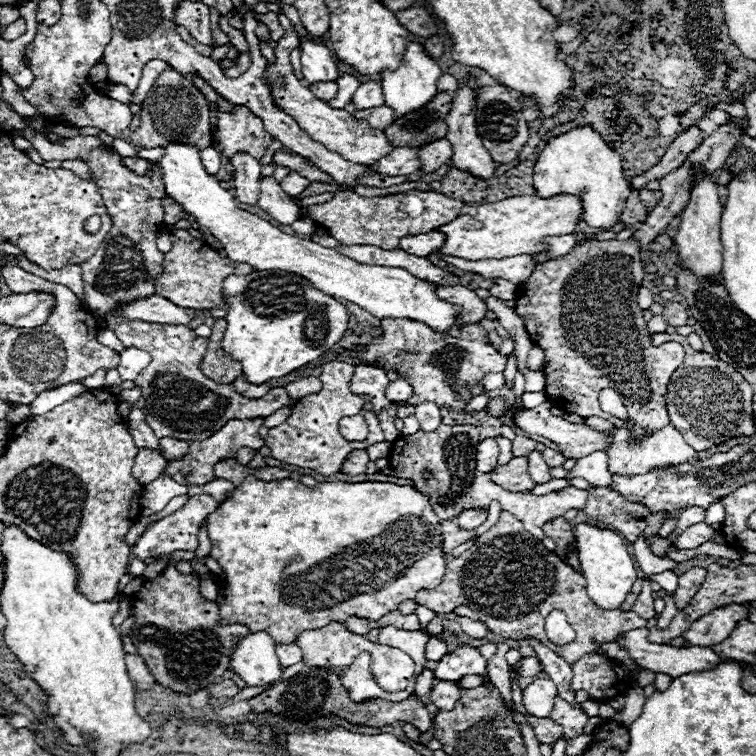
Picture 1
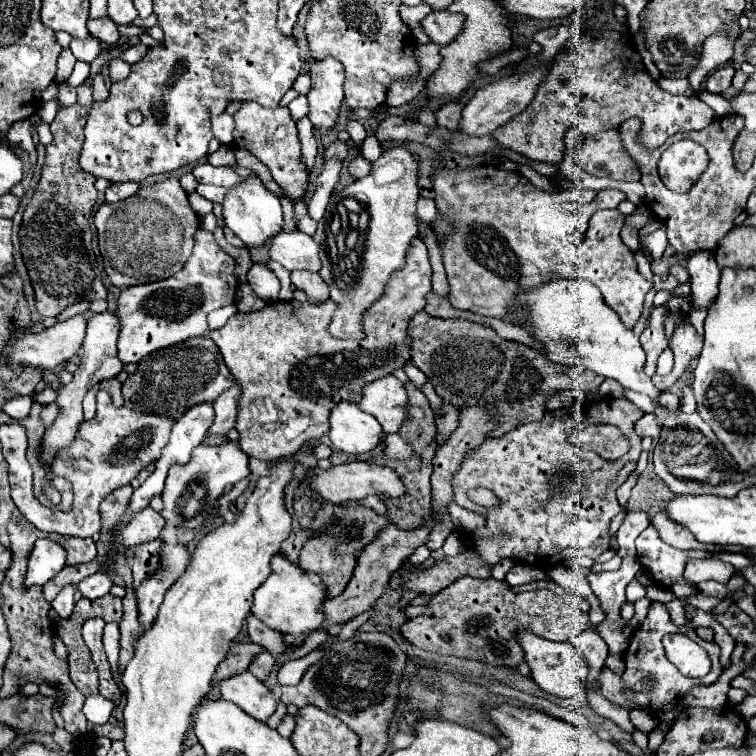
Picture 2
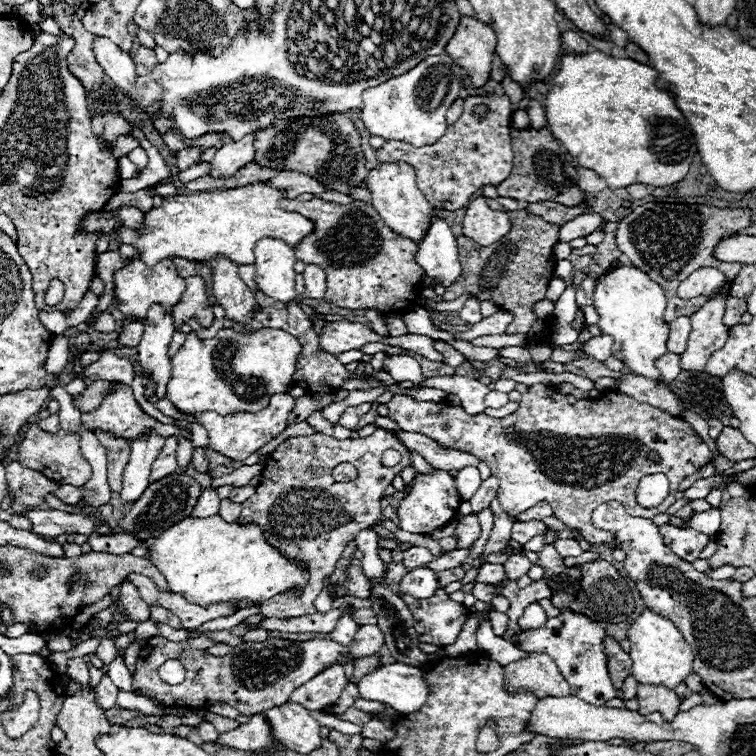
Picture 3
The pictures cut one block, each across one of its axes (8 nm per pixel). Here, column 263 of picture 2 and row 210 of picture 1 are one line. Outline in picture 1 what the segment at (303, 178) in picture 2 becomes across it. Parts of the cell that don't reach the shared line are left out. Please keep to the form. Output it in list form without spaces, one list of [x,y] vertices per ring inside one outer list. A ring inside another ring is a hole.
[[[26,130],[24,138],[32,142],[32,146],[46,162],[86,158],[86,164],[94,174],[96,184],[100,186],[104,206],[112,220],[112,230],[108,232],[108,238],[100,244],[96,254],[88,262],[80,264],[84,302],[88,310],[100,316],[110,316],[118,306],[126,302],[134,302],[136,298],[150,298],[152,294],[156,294],[154,290],[156,278],[164,272],[162,268],[164,254],[156,248],[156,238],[164,222],[164,208],[160,200],[166,196],[158,164],[156,162],[152,164],[150,176],[138,176],[120,164],[120,156],[116,152],[110,154],[100,150],[100,144],[104,142],[96,136],[66,138],[64,144],[52,144],[44,136]]]

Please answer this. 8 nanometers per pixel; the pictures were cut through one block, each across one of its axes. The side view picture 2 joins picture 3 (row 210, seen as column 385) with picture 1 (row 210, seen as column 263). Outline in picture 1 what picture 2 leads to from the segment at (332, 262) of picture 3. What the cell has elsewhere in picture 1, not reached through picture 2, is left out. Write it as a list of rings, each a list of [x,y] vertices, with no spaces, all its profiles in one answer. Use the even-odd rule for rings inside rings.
[[[350,190],[336,192],[330,202],[308,206],[308,212],[316,224],[326,228],[340,244],[352,246],[380,246],[384,250],[396,250],[400,244],[400,238],[406,234],[420,234],[436,230],[436,226],[442,226],[444,222],[452,222],[456,214],[462,210],[462,202],[452,200],[440,192],[428,190],[410,190],[402,194],[390,194],[390,196],[376,196],[376,198],[362,198]]]

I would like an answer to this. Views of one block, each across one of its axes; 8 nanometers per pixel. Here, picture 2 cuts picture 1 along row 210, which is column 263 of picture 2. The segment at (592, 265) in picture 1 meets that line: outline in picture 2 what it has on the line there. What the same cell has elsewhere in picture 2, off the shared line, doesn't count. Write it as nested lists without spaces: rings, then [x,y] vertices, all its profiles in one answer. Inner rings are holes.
[[[260,652],[260,654],[254,656],[254,660],[252,660],[252,664],[250,664],[248,670],[250,670],[258,680],[266,680],[266,676],[268,676],[268,672],[272,670],[274,664],[276,664],[276,660],[274,660],[272,654]]]

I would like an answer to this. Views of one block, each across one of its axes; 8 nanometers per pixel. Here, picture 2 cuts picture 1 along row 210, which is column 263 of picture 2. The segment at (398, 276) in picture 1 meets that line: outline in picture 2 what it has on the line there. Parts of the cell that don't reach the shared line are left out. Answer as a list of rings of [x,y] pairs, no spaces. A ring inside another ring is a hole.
[[[244,178],[242,184],[228,190],[224,200],[224,220],[226,226],[248,247],[261,247],[262,242],[274,237],[282,231],[282,206],[276,194],[268,192],[260,178]]]

